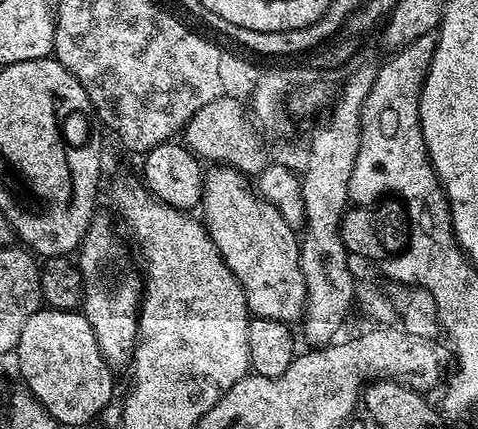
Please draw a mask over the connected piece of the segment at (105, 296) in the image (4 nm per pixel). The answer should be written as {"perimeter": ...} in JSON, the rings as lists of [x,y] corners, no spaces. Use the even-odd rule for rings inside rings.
{"perimeter":[[[98,216],[90,221],[85,238],[81,240],[81,248],[75,257],[75,264],[81,270],[81,278],[85,284],[83,290],[83,312],[87,323],[91,323],[91,331],[95,331],[95,339],[99,343],[99,351],[103,351],[105,360],[110,366],[128,366],[133,359],[133,349],[137,345],[137,314],[143,292],[142,282],[125,266],[125,249],[117,238],[115,230],[109,226],[105,217]]]}

